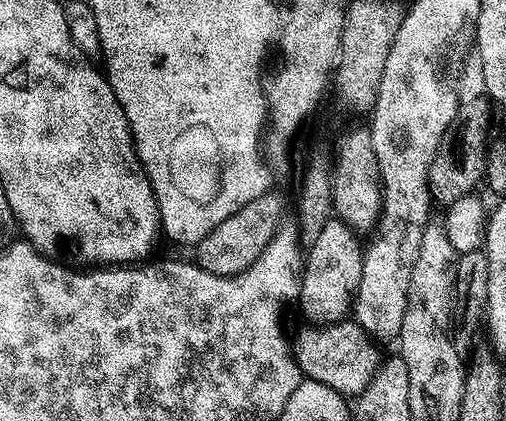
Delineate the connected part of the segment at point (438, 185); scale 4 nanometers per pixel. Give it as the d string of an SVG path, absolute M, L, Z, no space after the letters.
M483 108L462 109L458 123L450 124L441 138L441 146L437 146L437 154L433 154L433 162L429 166L427 183L431 185L431 198L436 205L452 204L461 196L476 191L478 184L484 183L487 175L487 112Z

